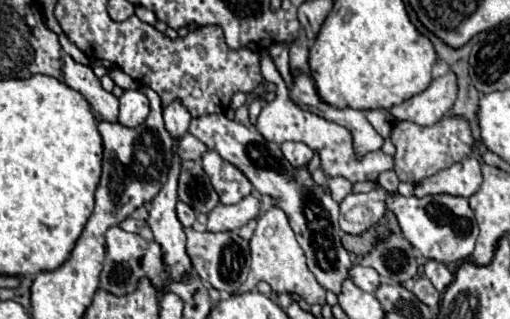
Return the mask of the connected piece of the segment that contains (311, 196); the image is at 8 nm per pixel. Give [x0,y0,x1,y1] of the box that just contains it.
[190,113,352,293]

